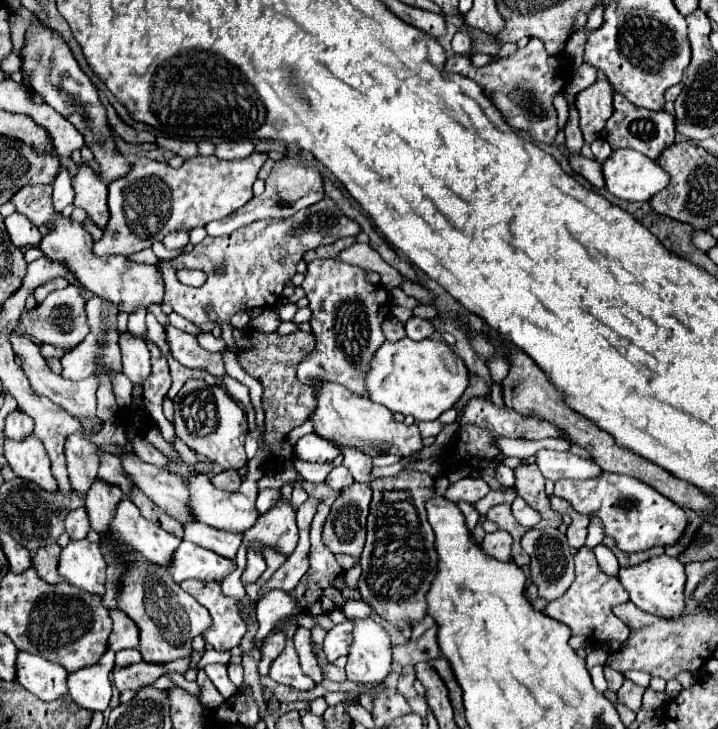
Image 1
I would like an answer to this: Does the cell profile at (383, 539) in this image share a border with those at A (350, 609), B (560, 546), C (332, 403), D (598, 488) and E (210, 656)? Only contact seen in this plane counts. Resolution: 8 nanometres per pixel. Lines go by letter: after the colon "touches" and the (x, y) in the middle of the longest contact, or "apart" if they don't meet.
A: touches (369, 604)
B: apart
C: touches (357, 450)
D: apart
E: apart

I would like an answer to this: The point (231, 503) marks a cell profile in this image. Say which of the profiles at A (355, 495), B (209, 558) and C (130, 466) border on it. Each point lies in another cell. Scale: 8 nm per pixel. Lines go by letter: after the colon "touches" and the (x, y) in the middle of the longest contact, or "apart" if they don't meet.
A: apart
B: apart
C: touches (190, 500)

